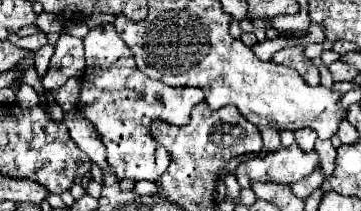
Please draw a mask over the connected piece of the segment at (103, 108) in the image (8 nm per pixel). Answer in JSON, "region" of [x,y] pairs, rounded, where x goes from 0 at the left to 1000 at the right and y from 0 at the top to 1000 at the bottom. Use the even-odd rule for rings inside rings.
{"region":[[[307,109],[252,137],[235,175],[235,355],[224,384],[224,479],[213,526],[263,592],[291,706],[302,810],[324,848],[407,848],[435,858],[463,782],[468,725],[435,697],[413,630],[424,564],[446,564],[474,592],[512,592],[529,564],[529,526],[546,488],[568,479],[562,422],[546,412],[468,412],[446,384],[402,365],[368,280],[363,232],[324,166]]]}

